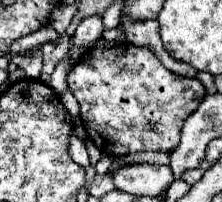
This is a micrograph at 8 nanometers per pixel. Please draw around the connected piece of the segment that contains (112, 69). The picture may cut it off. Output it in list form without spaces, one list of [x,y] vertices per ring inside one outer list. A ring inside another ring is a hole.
[[[93,47],[69,75],[69,89],[81,105],[81,123],[101,153],[123,157],[139,151],[171,153],[179,145],[183,121],[199,107],[205,87],[161,65],[147,47]]]

